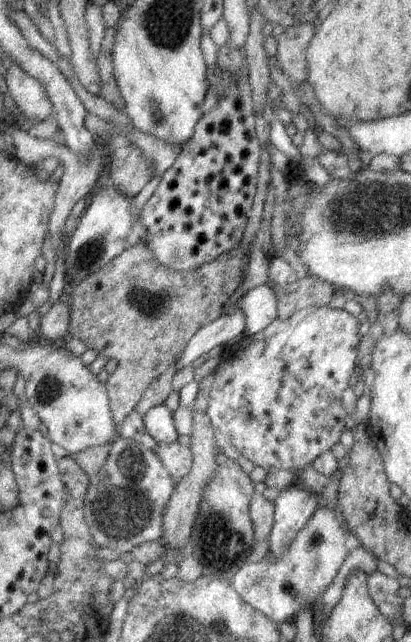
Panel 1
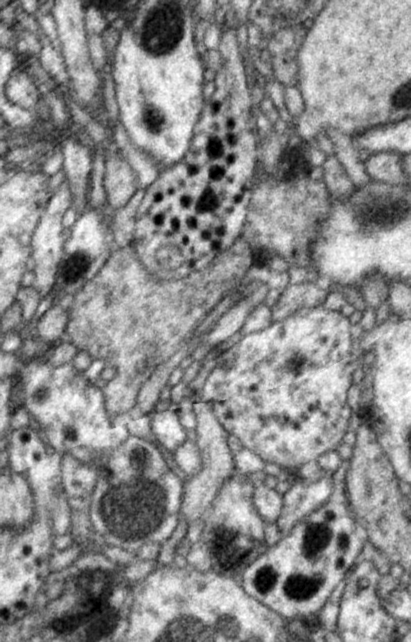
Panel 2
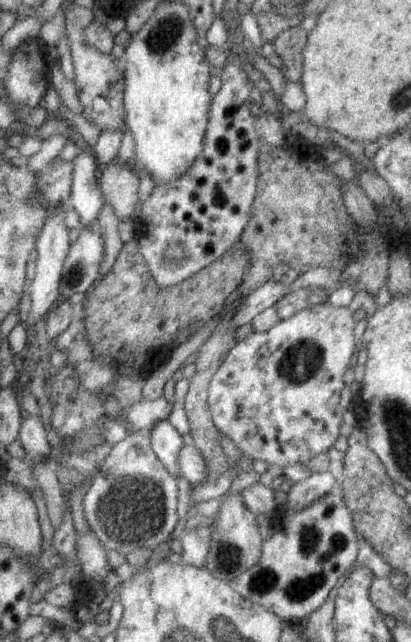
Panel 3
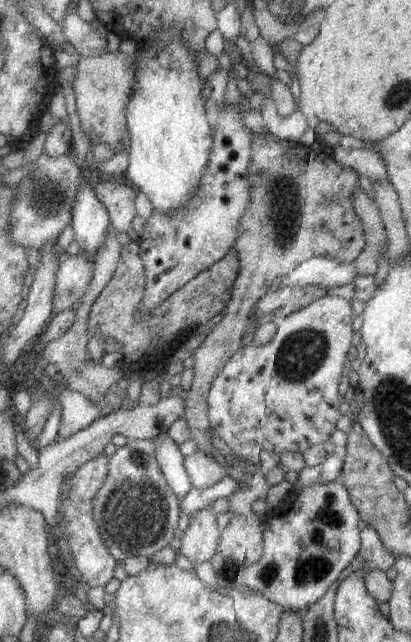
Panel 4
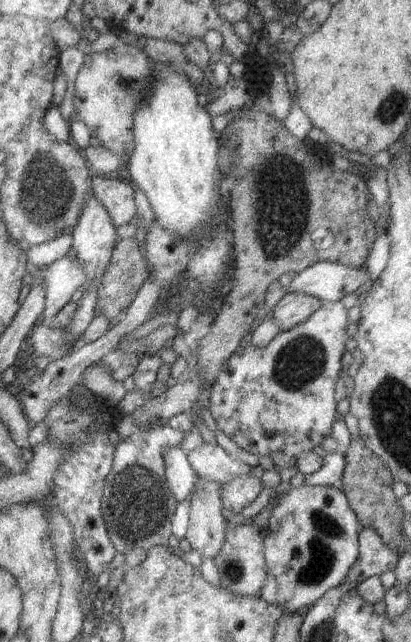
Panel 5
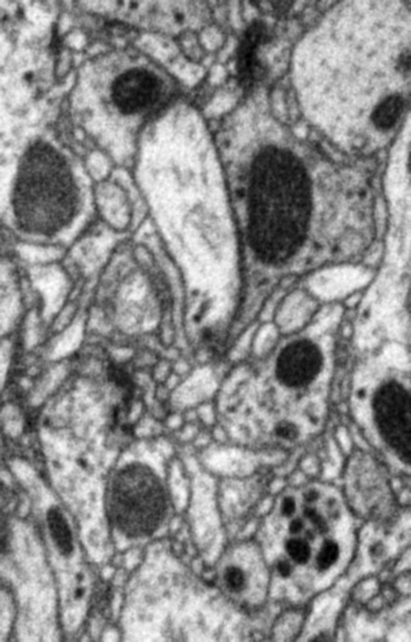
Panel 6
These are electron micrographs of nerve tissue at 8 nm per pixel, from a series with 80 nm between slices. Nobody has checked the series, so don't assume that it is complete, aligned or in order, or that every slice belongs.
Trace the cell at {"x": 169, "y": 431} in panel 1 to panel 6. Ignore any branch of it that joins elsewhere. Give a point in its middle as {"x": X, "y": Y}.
{"x": 178, "y": 486}

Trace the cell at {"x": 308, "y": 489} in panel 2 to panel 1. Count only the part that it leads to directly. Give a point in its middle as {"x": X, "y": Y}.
{"x": 292, "y": 510}

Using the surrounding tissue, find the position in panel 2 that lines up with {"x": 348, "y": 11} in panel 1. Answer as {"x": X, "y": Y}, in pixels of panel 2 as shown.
{"x": 342, "y": 13}

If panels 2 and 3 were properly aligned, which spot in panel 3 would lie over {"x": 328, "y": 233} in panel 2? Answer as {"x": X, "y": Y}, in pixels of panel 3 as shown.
{"x": 334, "y": 231}

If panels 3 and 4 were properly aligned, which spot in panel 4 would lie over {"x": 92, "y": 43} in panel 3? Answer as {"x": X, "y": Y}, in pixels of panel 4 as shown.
{"x": 91, "y": 50}

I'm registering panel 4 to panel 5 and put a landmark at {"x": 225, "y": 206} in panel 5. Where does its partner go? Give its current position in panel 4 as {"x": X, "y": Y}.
{"x": 224, "y": 213}

